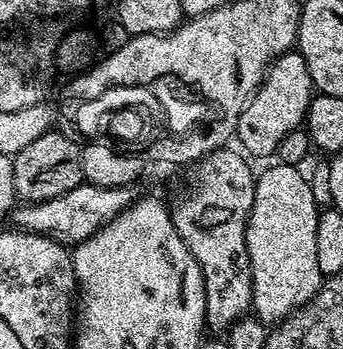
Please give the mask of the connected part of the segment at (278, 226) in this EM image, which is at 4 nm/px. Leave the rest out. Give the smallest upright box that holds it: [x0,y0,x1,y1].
[245,162,323,326]

